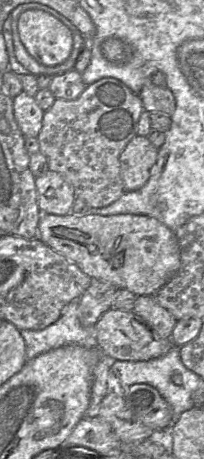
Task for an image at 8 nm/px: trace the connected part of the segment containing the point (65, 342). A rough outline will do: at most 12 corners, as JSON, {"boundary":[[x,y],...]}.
{"boundary":[[79,300],[43,330],[23,330],[26,362],[51,350],[97,348],[78,319]]}

